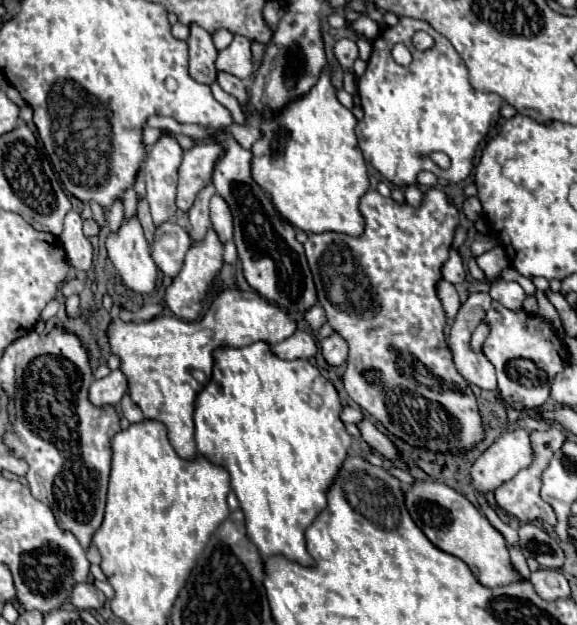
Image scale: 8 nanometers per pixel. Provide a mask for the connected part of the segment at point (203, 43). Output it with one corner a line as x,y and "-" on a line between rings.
199,24
189,26
189,74
203,84
213,84
217,70
215,70
215,58
217,48
211,42
211,34
203,30

